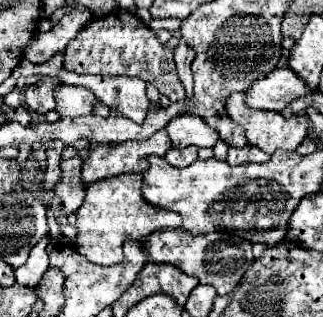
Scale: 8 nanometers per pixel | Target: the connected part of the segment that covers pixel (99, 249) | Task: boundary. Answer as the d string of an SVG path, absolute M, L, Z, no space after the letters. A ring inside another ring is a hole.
M125 173L109 179L101 179L87 185L87 195L83 205L77 209L77 251L85 255L95 265L115 265L123 259L123 239L133 237L141 239L153 231L181 227L181 215L145 203L143 193L143 175Z

